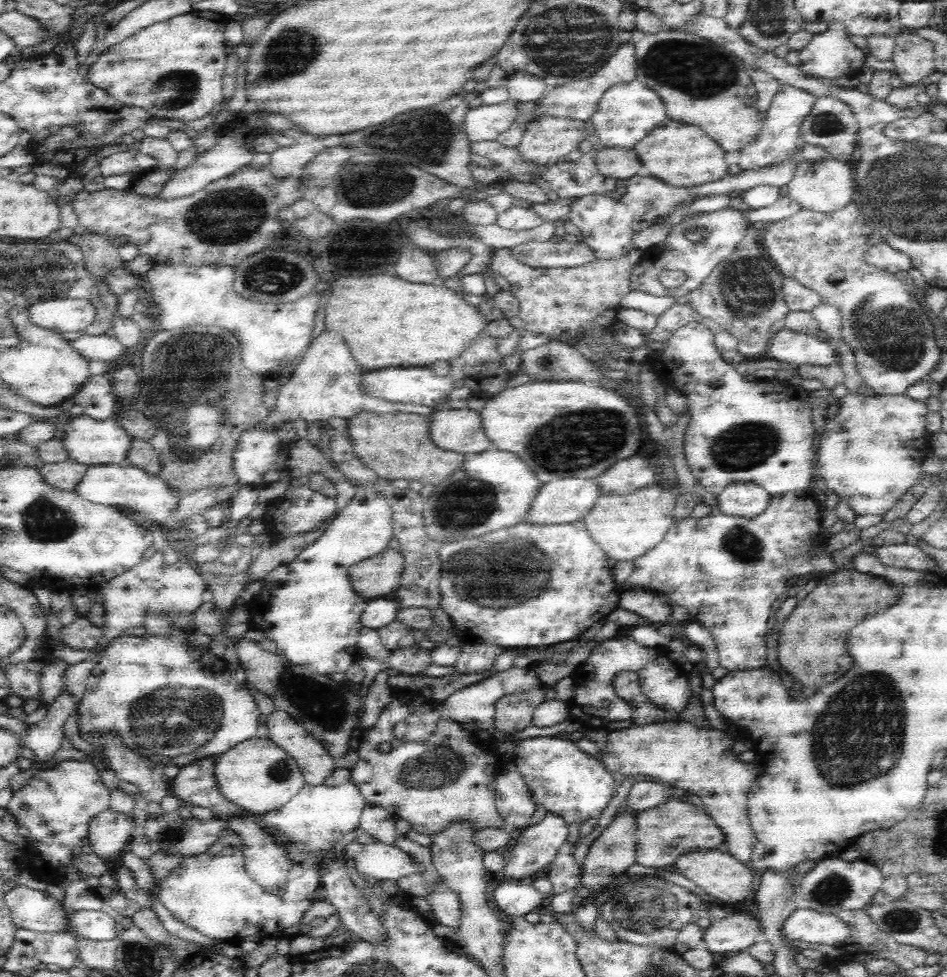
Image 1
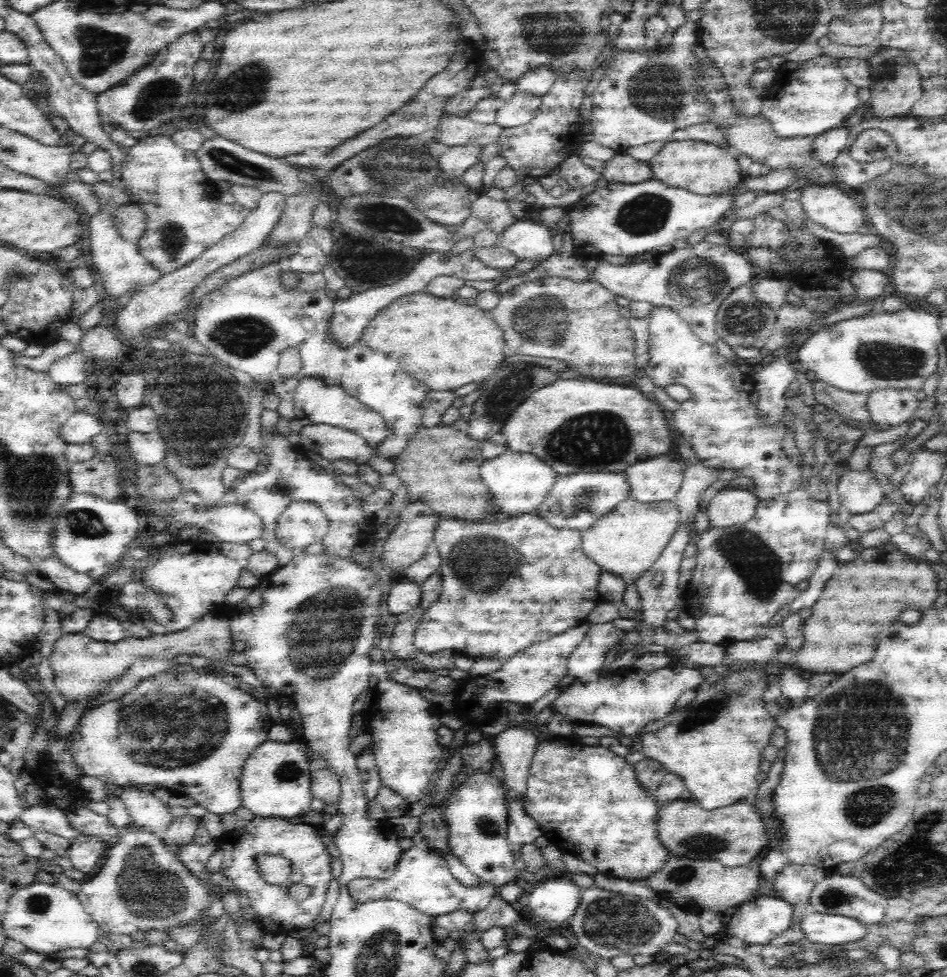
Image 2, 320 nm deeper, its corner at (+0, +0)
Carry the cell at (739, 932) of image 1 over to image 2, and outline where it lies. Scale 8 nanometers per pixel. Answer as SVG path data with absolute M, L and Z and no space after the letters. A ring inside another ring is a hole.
M759 896L734 913L725 931L742 943L766 946L795 922L793 906L778 896Z

